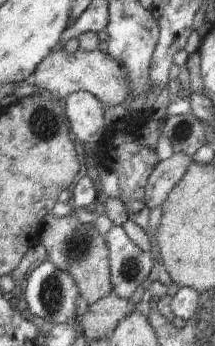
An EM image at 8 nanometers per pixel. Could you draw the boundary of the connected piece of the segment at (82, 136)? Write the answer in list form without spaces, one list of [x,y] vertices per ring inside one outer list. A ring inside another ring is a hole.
[[[78,90],[71,93],[64,99],[65,112],[69,121],[69,129],[76,140],[81,144],[85,143],[99,143],[103,137],[108,123],[105,122],[106,105],[104,105],[97,97],[91,93]]]

